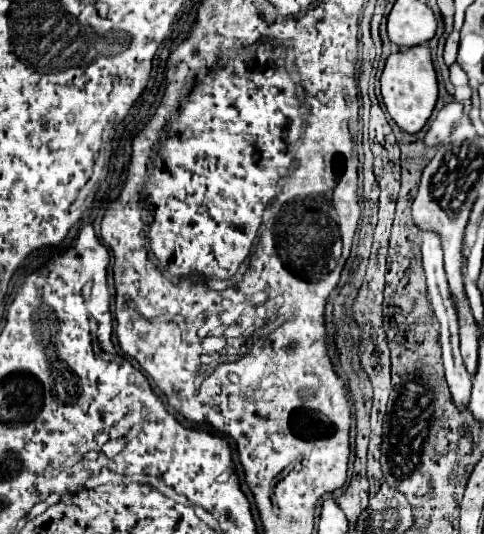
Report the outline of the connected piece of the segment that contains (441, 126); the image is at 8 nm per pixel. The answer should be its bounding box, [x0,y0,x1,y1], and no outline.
[424,102,462,148]

